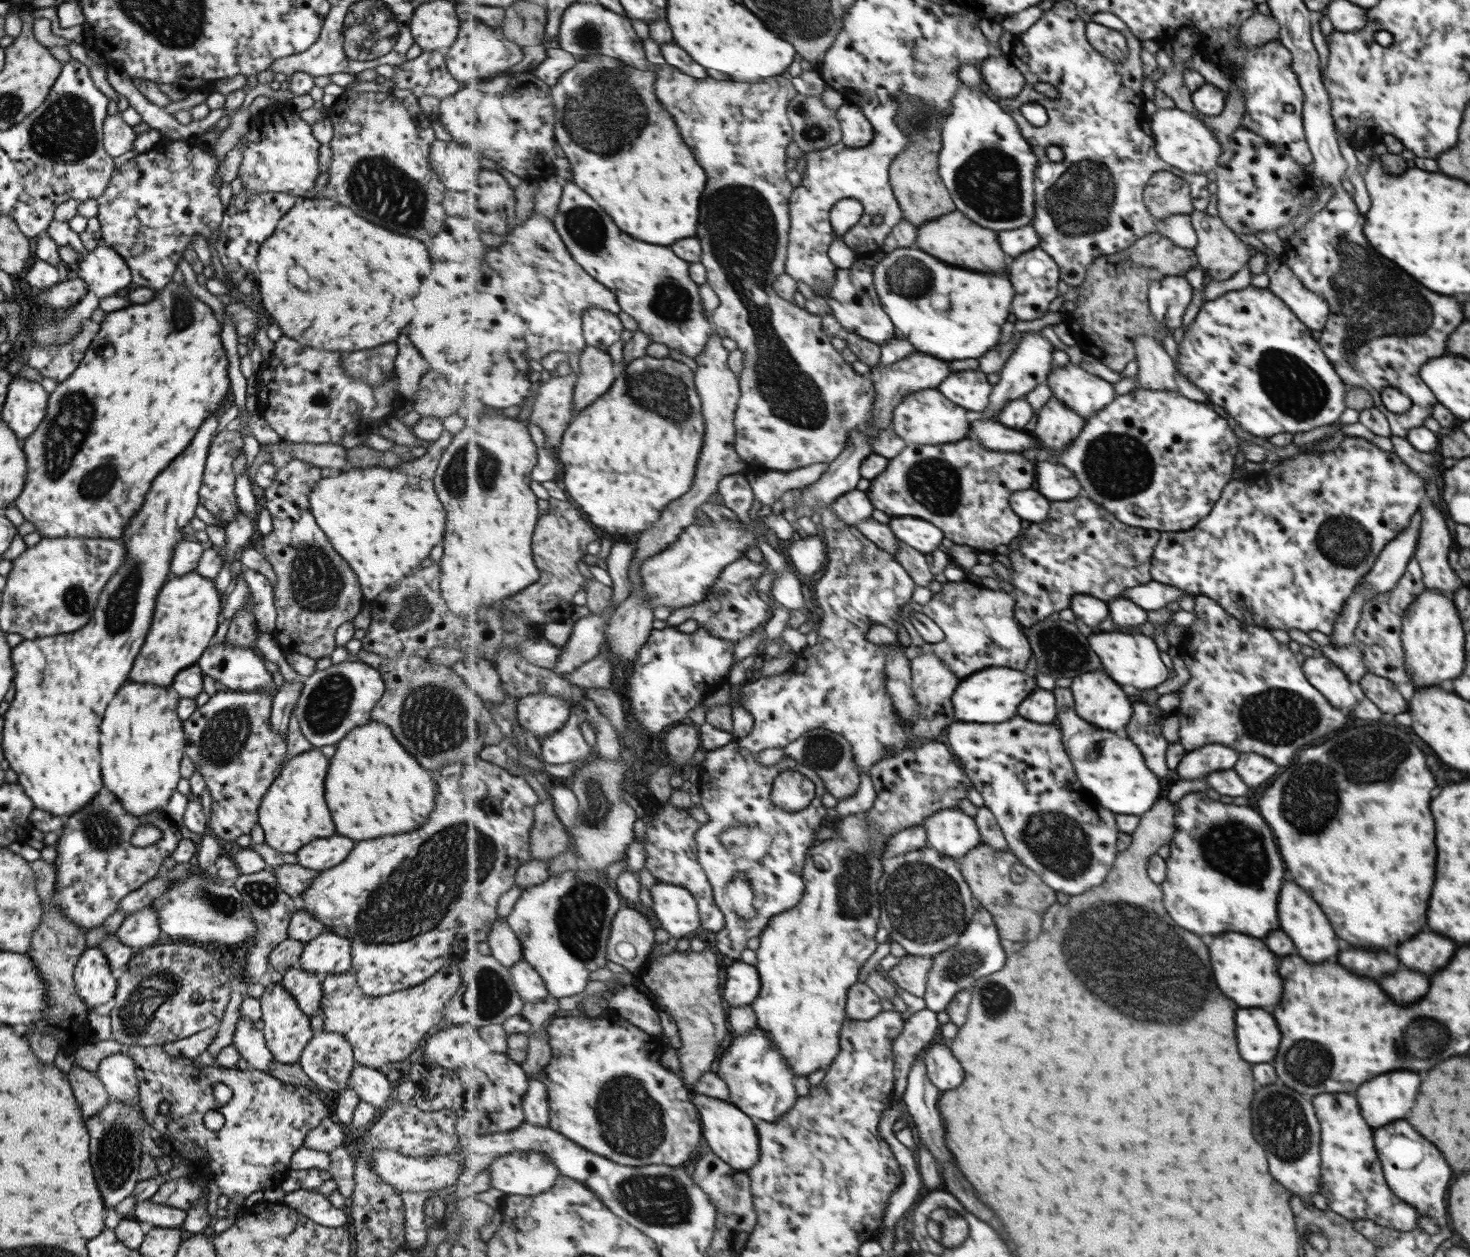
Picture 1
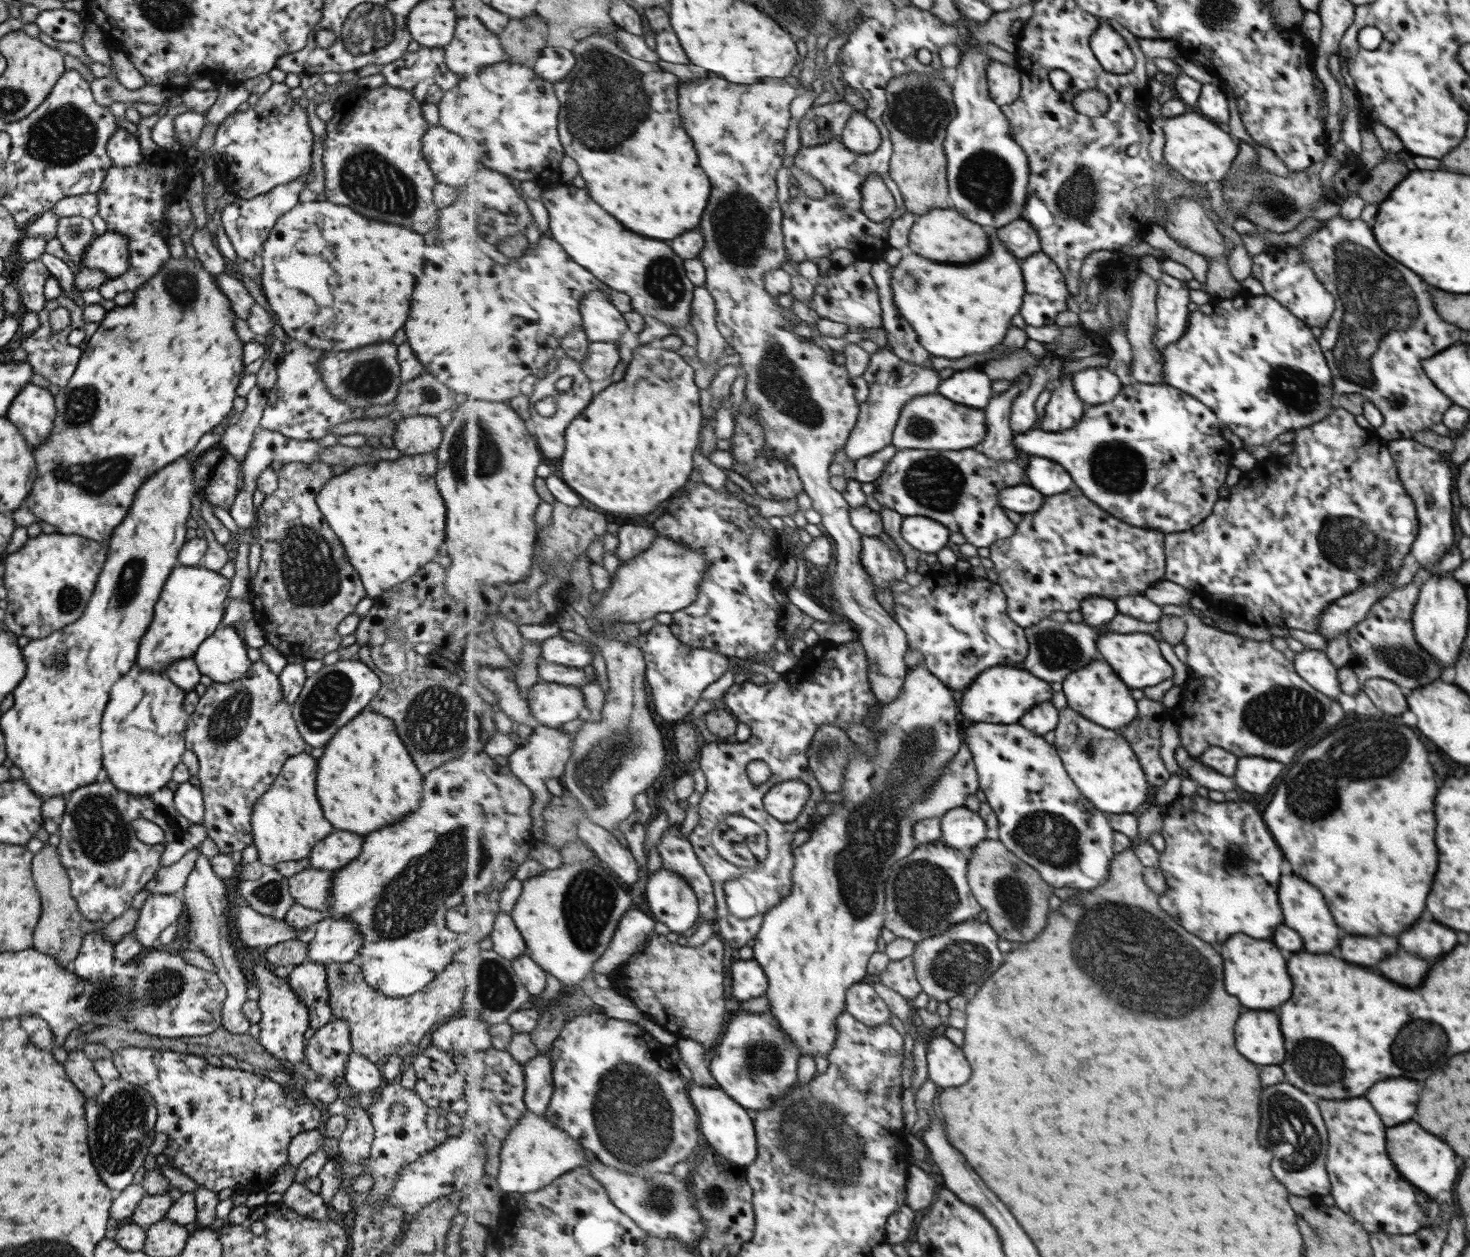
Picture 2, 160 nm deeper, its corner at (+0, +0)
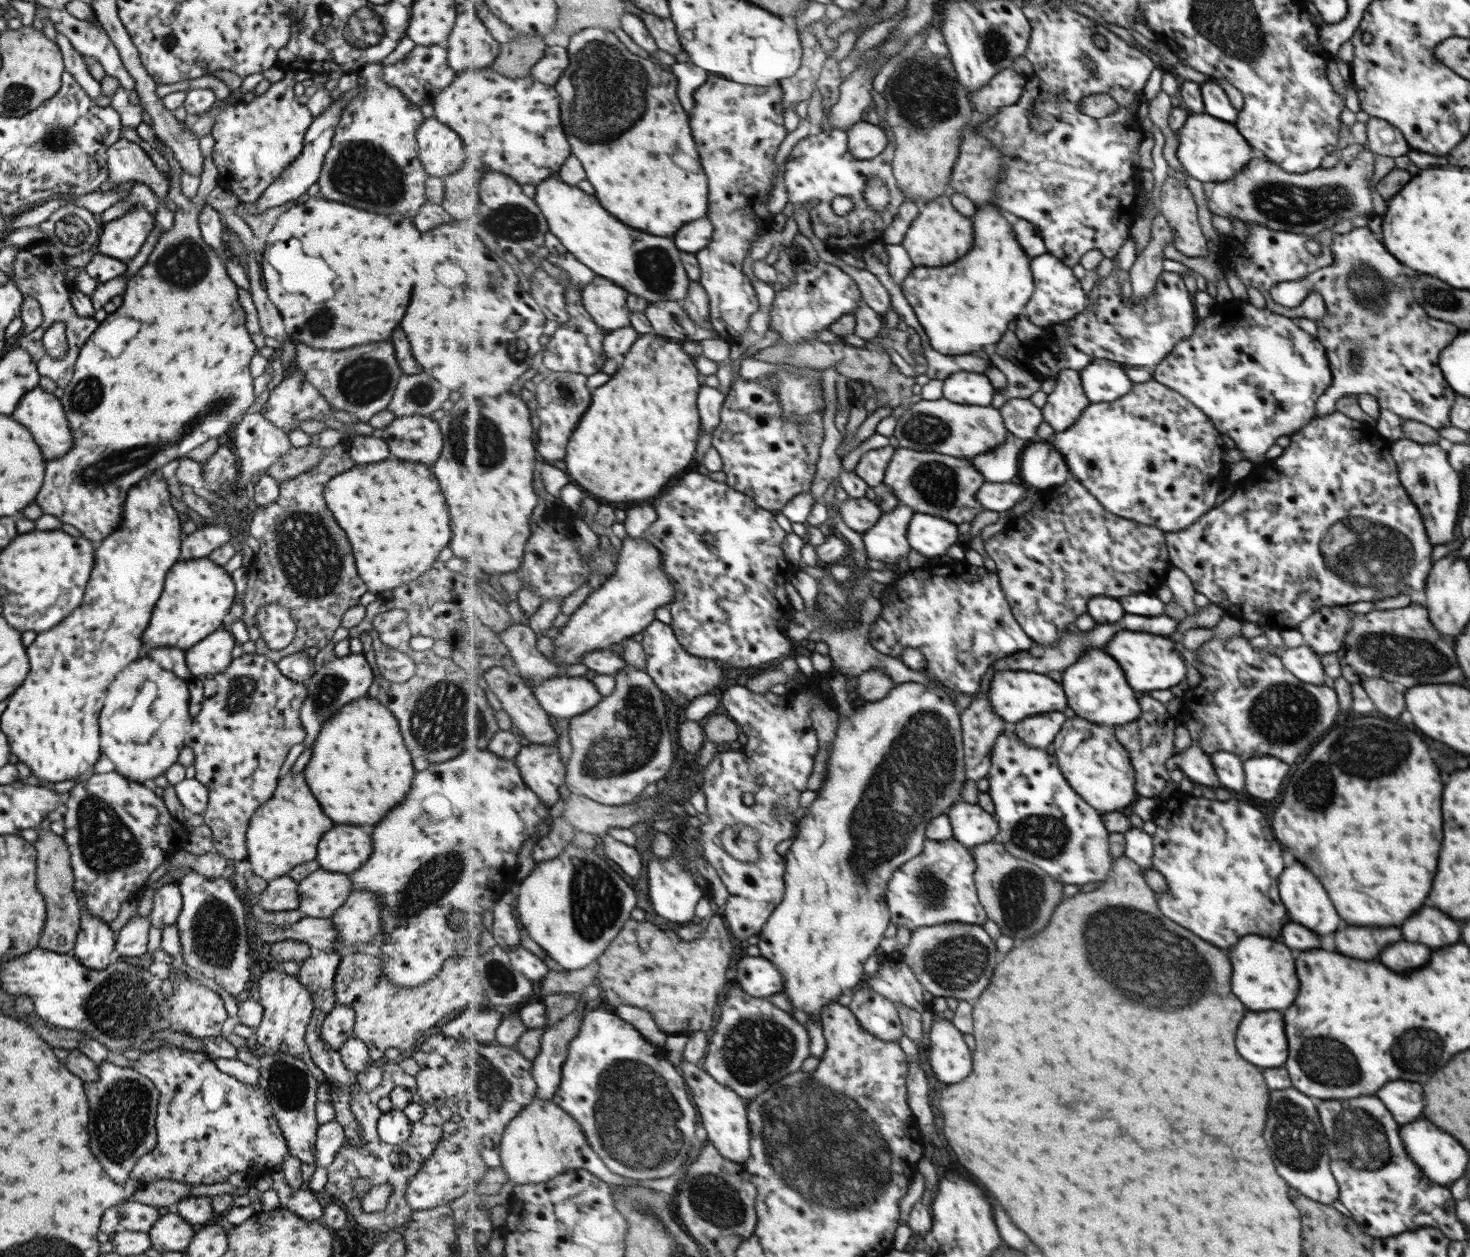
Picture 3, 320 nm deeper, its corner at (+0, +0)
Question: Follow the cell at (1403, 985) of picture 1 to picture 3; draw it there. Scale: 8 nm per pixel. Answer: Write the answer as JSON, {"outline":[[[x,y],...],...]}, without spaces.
{"outline":[[[1403,940],[1395,942],[1391,950],[1383,950],[1383,954],[1379,954],[1379,960],[1383,962],[1383,966],[1391,966],[1391,970],[1395,972],[1407,972],[1423,966],[1429,960],[1429,948]]]}

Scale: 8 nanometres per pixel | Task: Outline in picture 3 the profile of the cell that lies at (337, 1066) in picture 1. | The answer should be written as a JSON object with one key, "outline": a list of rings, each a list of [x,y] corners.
{"outline":[[[335,1004],[332,1009],[325,1016],[319,1032],[321,1040],[337,1051],[347,1038],[353,1037],[354,1013],[345,1005]]]}

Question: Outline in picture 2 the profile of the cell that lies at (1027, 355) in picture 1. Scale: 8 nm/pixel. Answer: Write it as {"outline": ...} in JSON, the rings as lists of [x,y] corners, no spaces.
{"outline":[[[1021,375],[1013,380],[1014,385],[1003,394],[995,396],[991,400],[991,406],[987,408],[987,438],[983,446],[977,446],[977,450],[983,450],[983,454],[989,455],[997,462],[1007,462],[1018,458],[1018,448],[1015,442],[1016,433],[1010,425],[1012,406],[1014,400],[1027,388]]]}

